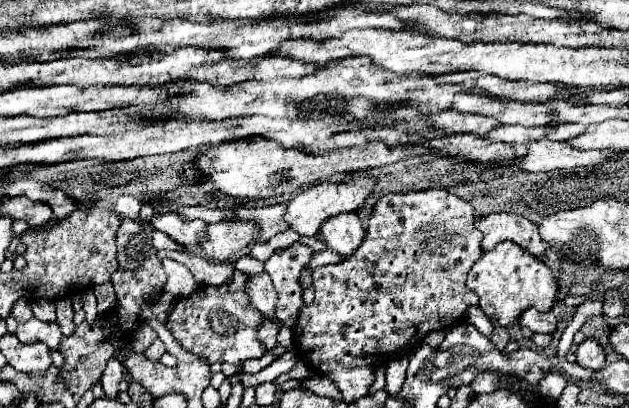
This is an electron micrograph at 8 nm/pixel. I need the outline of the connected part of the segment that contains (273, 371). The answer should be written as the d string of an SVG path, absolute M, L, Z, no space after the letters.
M288 350L282 356L278 356L270 366L266 366L264 370L260 370L258 374L250 376L250 374L240 372L240 380L242 380L244 386L258 386L258 384L264 384L264 382L272 382L280 374L288 372L290 368L294 368L294 364L296 364L296 354L292 350Z

